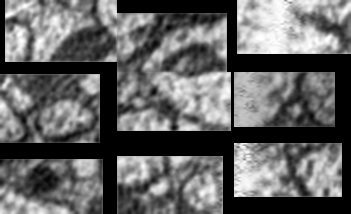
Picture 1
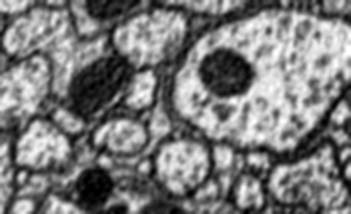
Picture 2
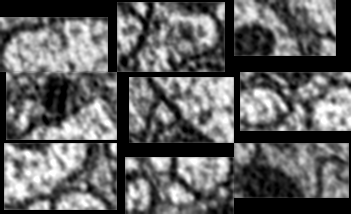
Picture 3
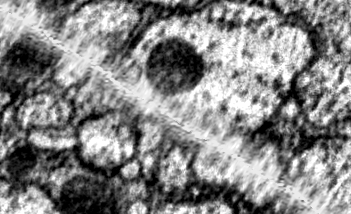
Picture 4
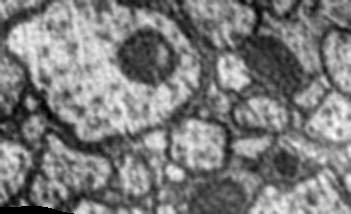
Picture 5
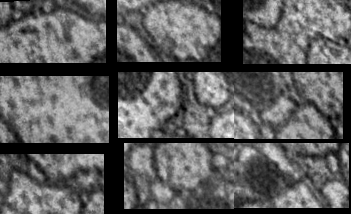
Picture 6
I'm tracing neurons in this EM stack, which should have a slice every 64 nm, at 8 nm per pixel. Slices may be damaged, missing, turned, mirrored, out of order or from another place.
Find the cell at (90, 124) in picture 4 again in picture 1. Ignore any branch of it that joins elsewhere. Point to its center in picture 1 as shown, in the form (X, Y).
(132, 160)

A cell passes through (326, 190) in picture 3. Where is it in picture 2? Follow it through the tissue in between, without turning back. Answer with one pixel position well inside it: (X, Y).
(5, 104)

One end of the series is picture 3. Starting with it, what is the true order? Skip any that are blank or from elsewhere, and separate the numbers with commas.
3, 2, 6, 4, 5, 1

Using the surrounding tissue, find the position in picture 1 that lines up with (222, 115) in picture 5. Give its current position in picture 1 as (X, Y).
(122, 103)

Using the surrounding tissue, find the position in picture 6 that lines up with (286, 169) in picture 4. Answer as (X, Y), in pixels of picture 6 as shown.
(4, 200)

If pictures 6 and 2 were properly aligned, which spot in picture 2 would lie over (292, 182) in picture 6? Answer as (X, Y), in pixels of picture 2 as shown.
(64, 197)

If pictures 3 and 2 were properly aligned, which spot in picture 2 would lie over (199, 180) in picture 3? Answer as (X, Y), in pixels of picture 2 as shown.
(188, 178)

